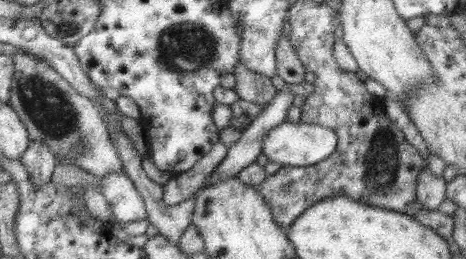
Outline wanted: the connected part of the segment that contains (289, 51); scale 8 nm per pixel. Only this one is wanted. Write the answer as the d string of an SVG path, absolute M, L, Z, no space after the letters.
M283 33L279 36L274 55L277 76L285 82L285 85L293 85L304 81L304 76L307 75L306 69L299 62L293 47L289 44L289 40L283 36Z

